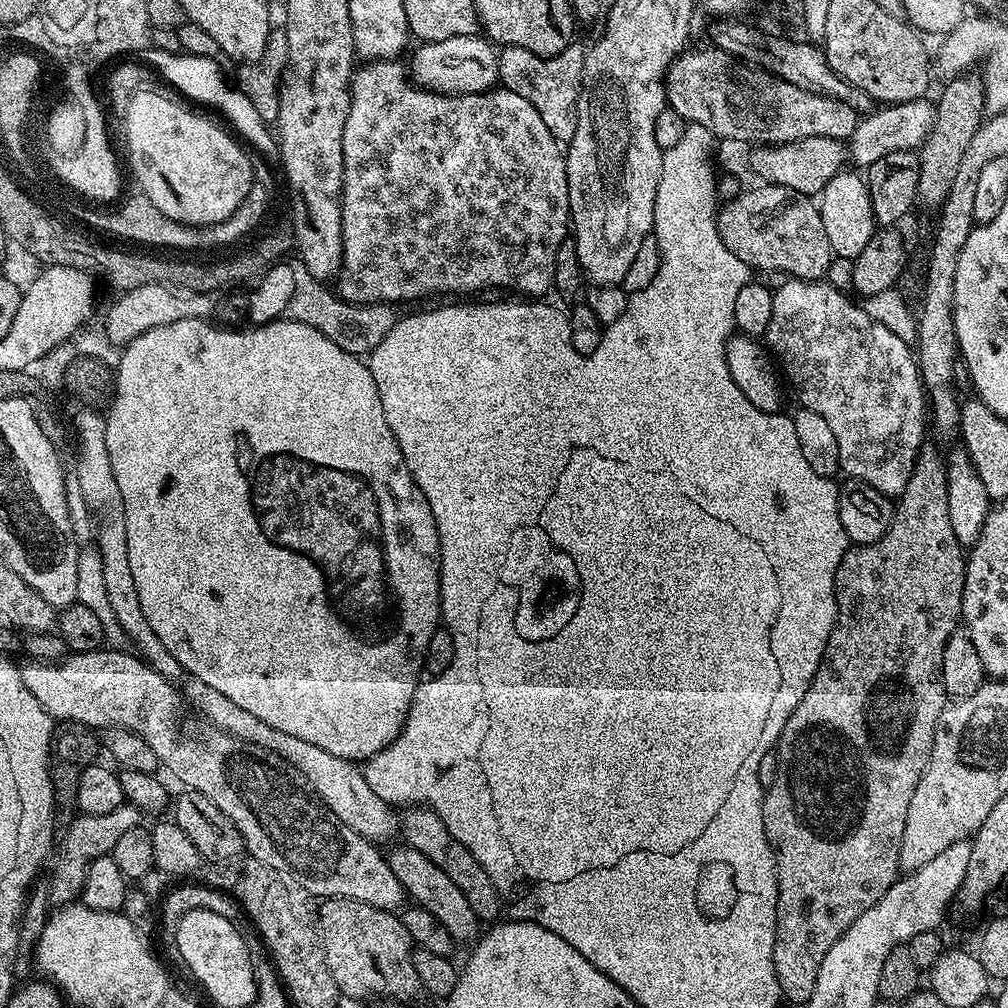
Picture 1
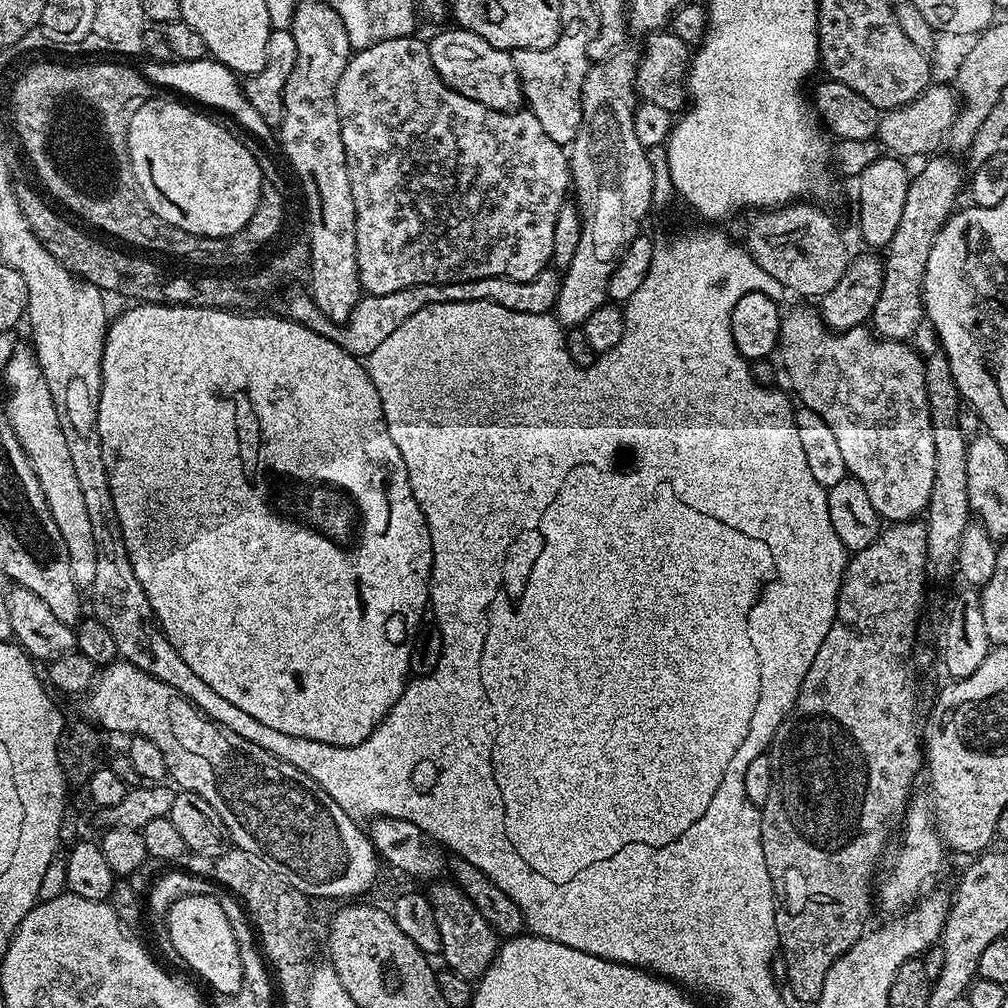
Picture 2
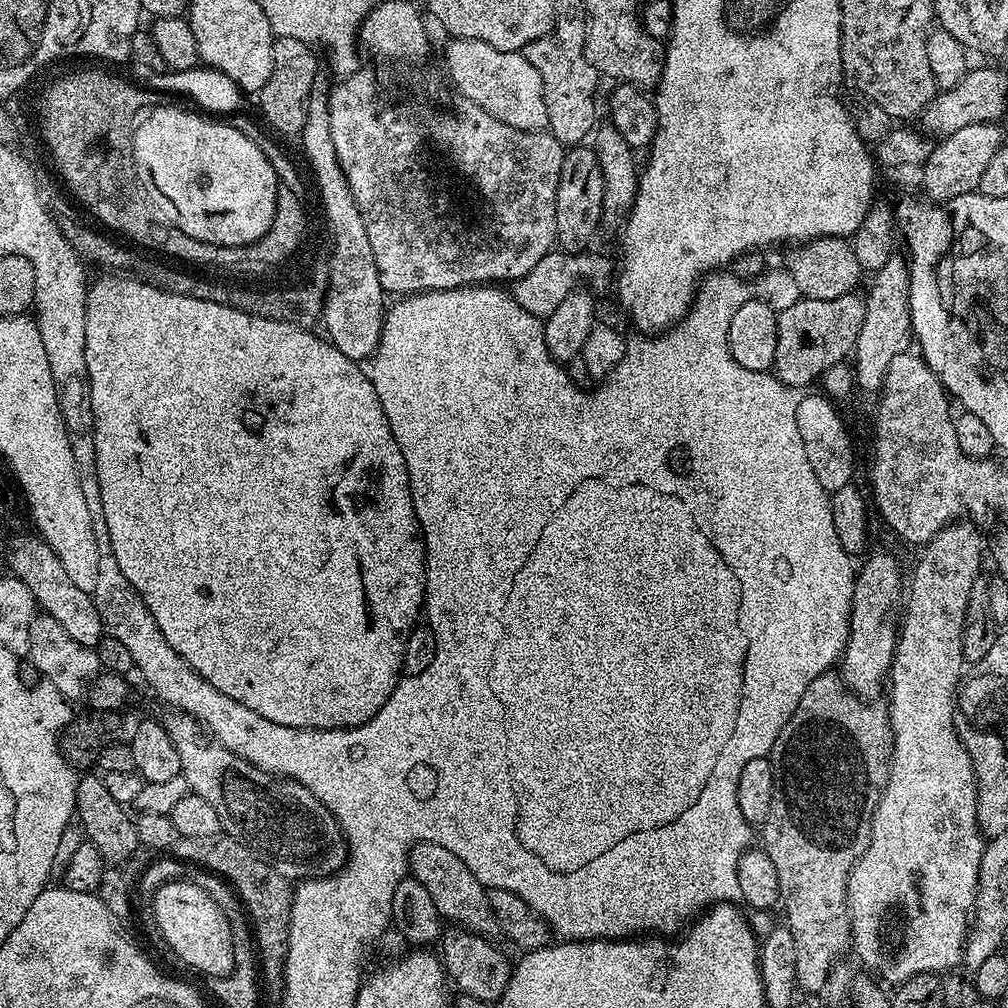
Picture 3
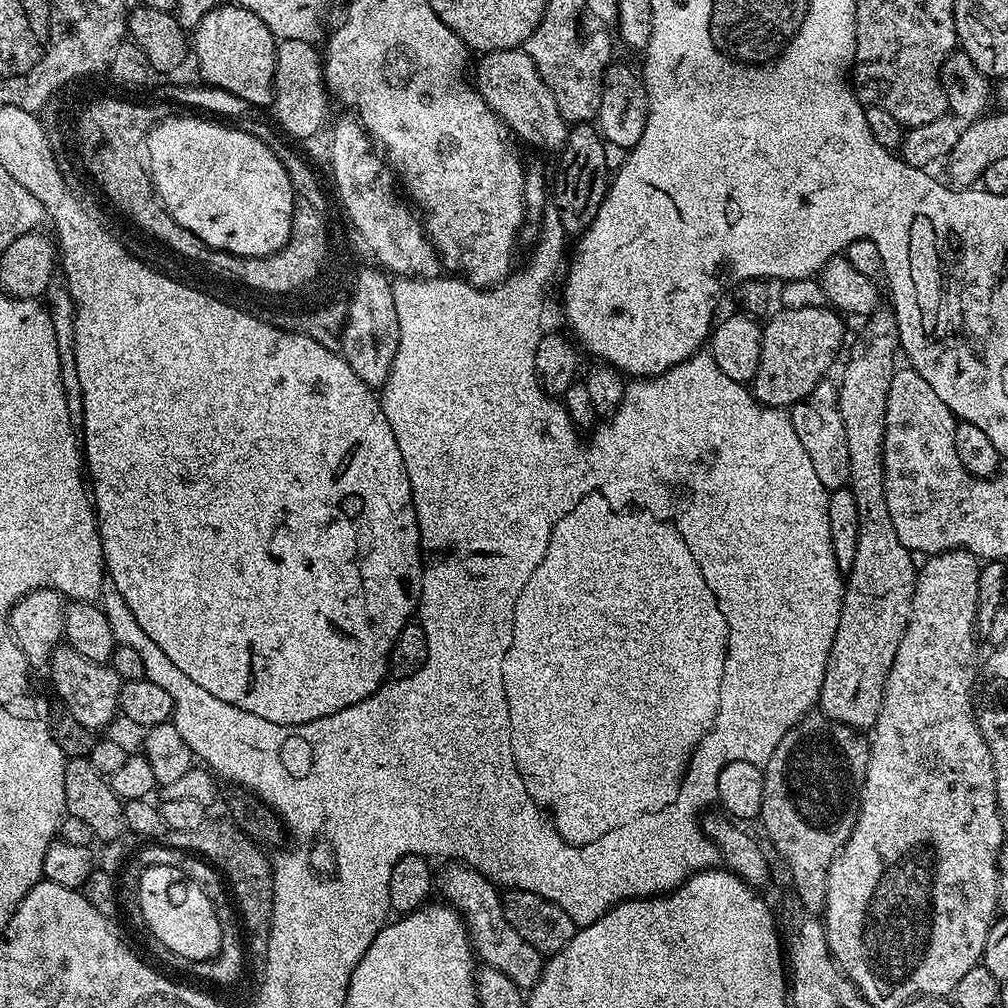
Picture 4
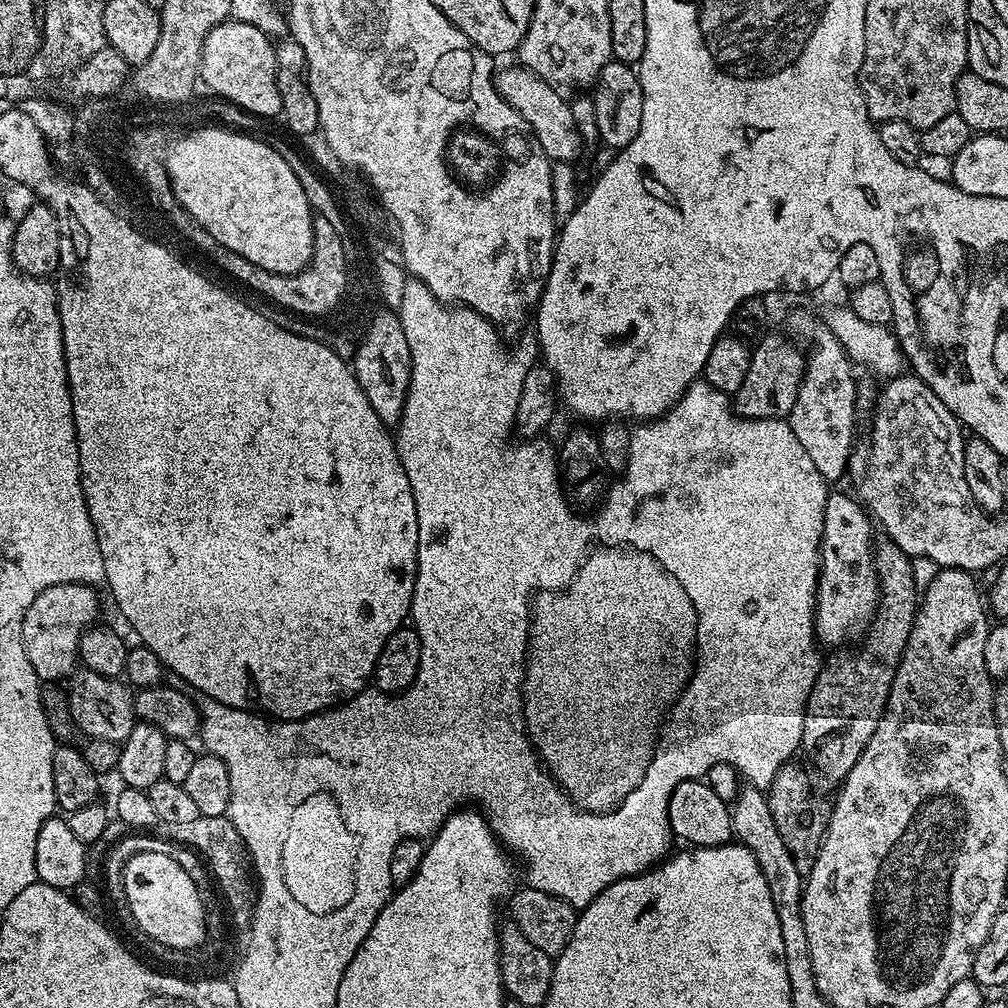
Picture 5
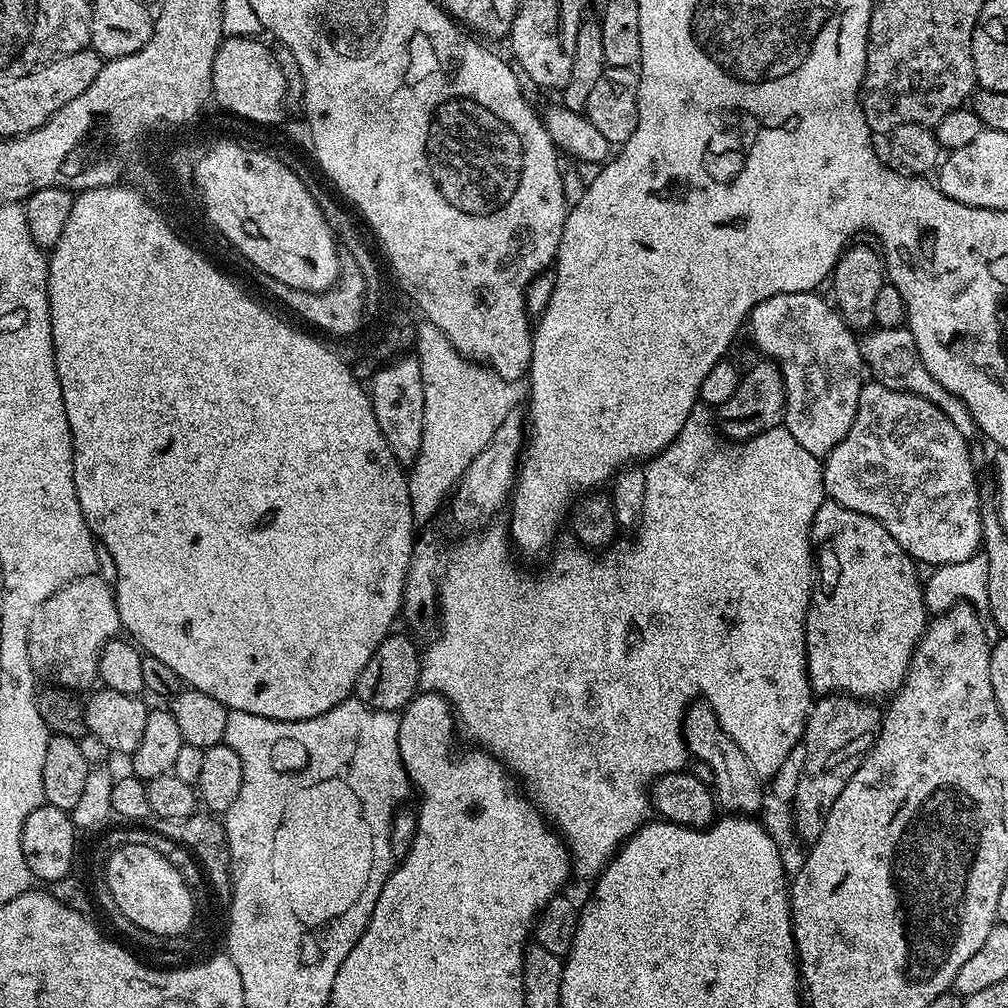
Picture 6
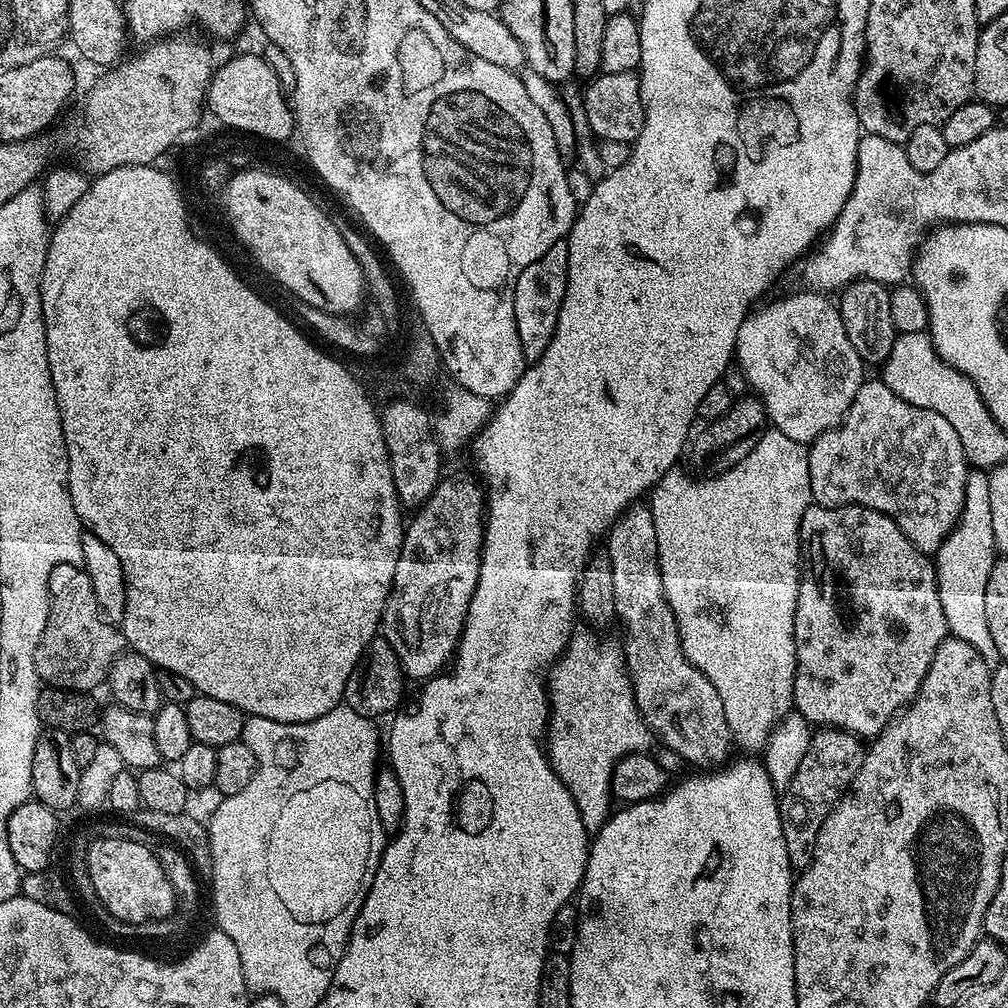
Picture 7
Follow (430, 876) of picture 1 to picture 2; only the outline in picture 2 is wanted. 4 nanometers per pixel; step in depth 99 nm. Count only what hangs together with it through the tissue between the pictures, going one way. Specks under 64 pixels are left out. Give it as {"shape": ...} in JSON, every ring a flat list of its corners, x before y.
{"shape":[[440,878,429,883,426,888,426,895,430,906,434,906,434,914,438,918,438,934,442,934,442,946,439,955,444,956,444,960,449,969,464,976,469,982,475,981,484,975,484,971,492,964,492,959,496,956,498,947,498,937,496,931,478,914,478,906,468,895,461,890,459,884,449,882]]}

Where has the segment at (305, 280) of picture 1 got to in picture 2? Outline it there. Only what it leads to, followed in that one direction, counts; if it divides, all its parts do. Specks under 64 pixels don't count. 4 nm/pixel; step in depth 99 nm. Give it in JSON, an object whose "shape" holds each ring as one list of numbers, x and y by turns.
{"shape":[[547,268,538,273,532,280,508,279,505,276,491,276,490,278,463,280,454,283,420,283,418,286,396,290,391,294,365,295,356,304,351,316,343,324,333,322,320,310,307,292,292,292,286,298,287,319,294,320,308,329,314,330,324,337,331,337,336,344,357,358,367,358,378,347,390,338,398,326,416,314,426,305,442,305,446,302,492,301,496,305,504,306,508,310,518,313,540,314,551,311,556,305,557,294,560,293,562,283,559,273]]}

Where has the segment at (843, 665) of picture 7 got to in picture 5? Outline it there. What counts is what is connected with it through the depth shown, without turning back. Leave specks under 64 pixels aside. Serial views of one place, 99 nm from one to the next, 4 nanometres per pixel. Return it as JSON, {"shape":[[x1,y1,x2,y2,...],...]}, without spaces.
{"shape":[[829,491,820,539,820,581,816,583,816,638,825,649,839,649,847,645,844,644,847,640,859,641,867,631,868,625,872,623,876,603,880,601,880,583,876,577,872,557,872,528,874,529,874,524,869,513,855,495,847,496,844,492]]}

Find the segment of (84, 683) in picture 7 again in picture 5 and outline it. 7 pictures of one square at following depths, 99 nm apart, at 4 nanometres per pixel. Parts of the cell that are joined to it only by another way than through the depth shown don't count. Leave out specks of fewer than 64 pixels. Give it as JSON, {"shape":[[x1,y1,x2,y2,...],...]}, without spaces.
{"shape":[[59,584,42,590,42,594,30,602,30,610,26,610,22,622,24,653,42,682,60,682,77,671,80,639,87,628,97,623,96,615,100,612,96,592,95,587,86,584]]}

